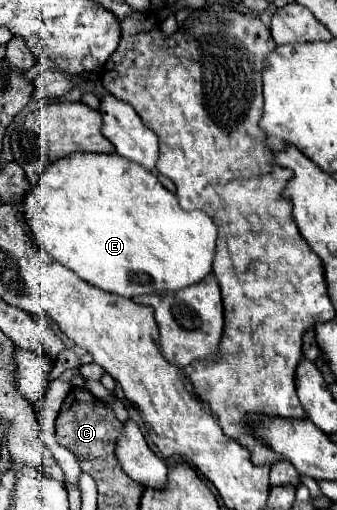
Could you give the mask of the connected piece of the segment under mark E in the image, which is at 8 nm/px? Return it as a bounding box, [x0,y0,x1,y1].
[25,154,217,298]

